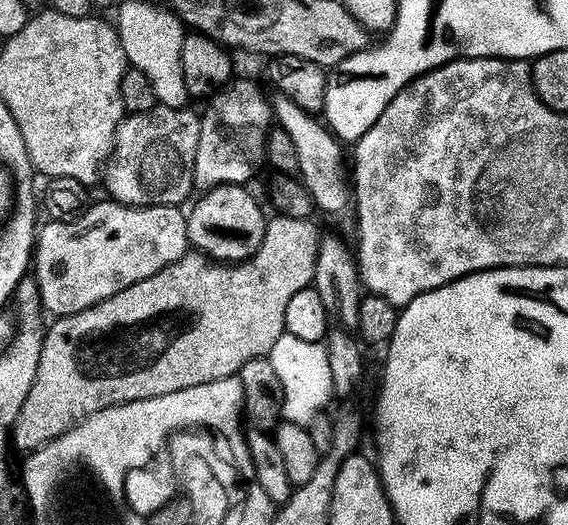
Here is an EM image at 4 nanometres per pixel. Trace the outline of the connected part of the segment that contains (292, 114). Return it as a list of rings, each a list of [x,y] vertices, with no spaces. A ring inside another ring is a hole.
[[[276,93],[274,97],[270,99],[274,121],[293,140],[299,165],[298,177],[311,195],[312,203],[317,207],[318,213],[320,210],[321,213],[332,214],[335,218],[343,218],[346,214],[348,217],[349,207],[353,202],[353,190],[349,185],[348,167],[347,170],[343,167],[344,147],[316,115],[297,108],[297,104],[289,100],[289,96]]]

